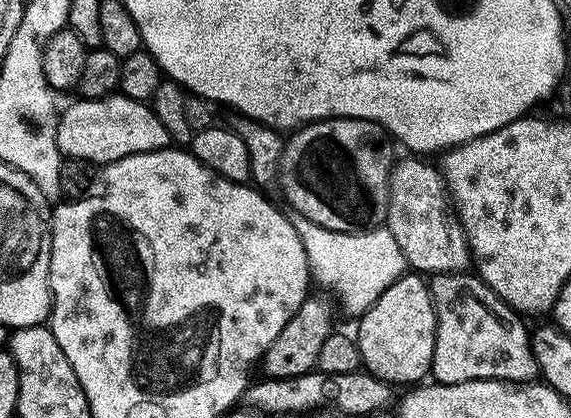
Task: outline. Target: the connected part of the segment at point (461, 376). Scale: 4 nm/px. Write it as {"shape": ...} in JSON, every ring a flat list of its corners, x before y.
{"shape":[[470,274,435,275,429,281,434,308,438,311,438,333,432,376,439,385,468,383,473,380,499,380,510,385,529,385,540,376,536,354,533,352,531,329,521,324,519,317,483,282]]}

